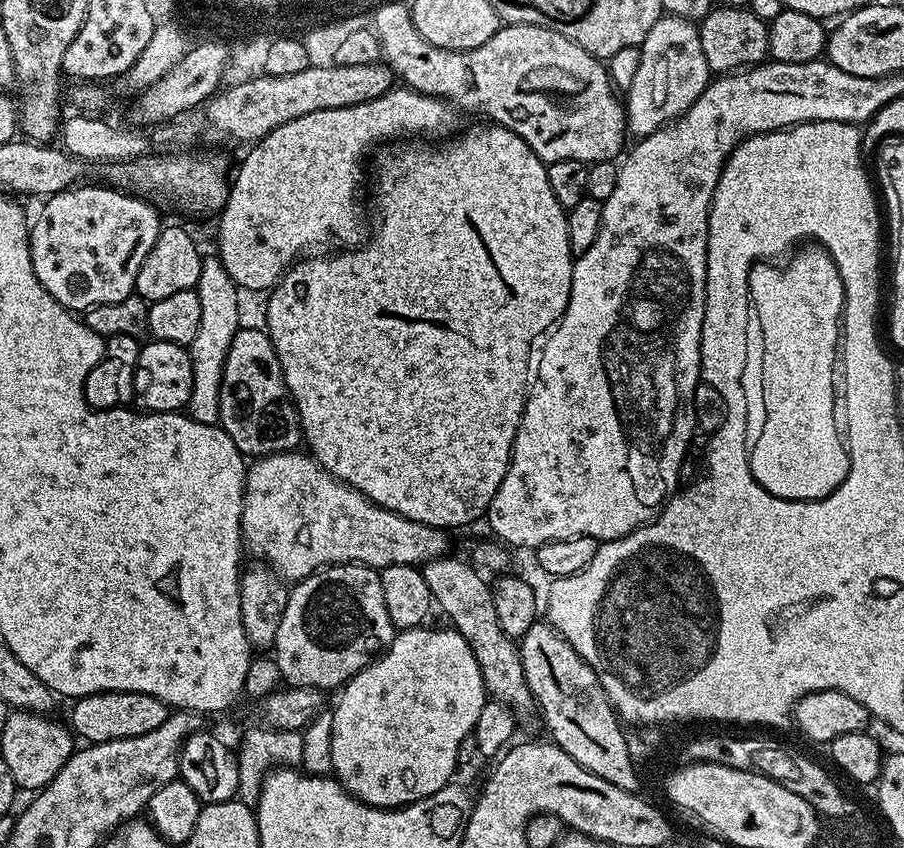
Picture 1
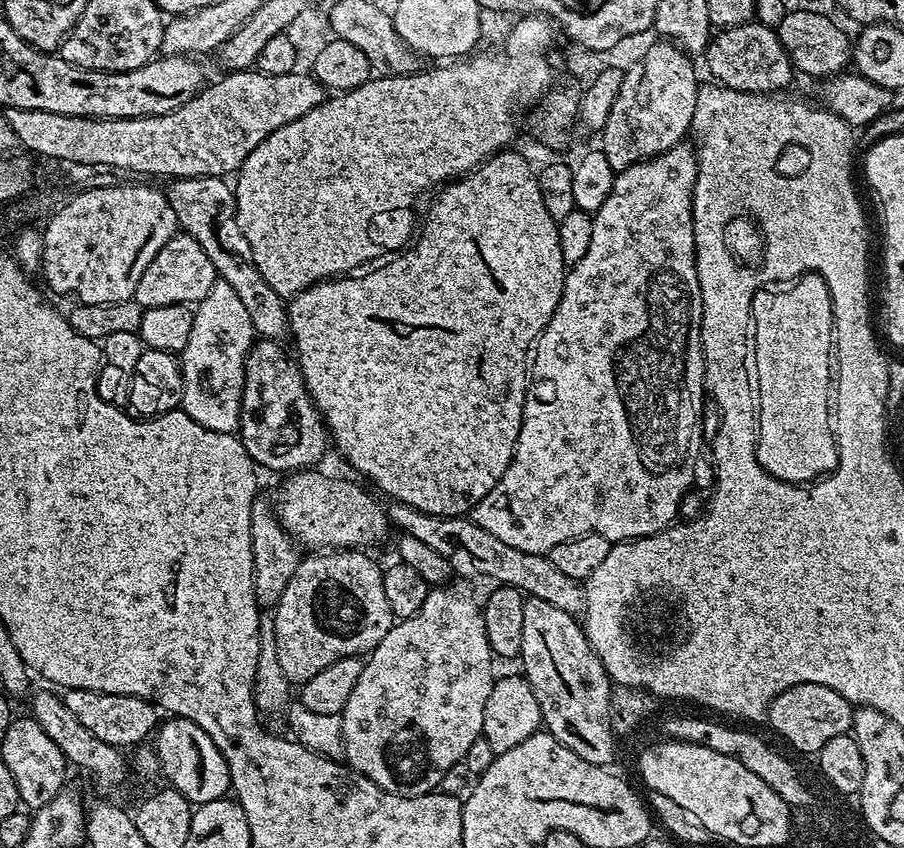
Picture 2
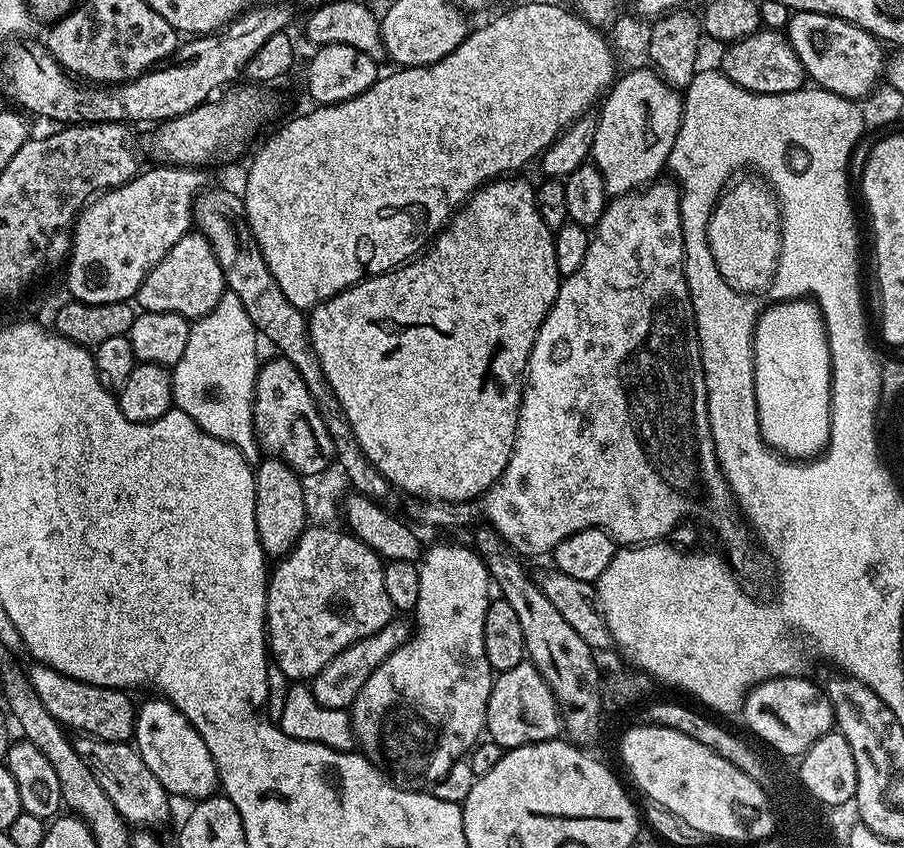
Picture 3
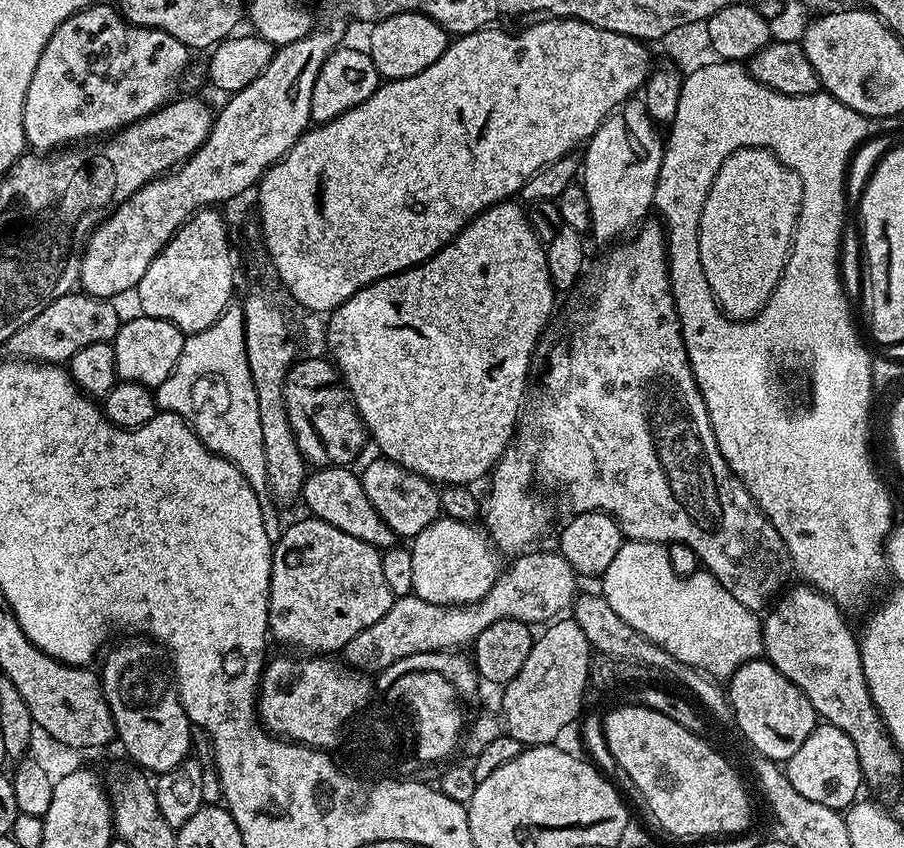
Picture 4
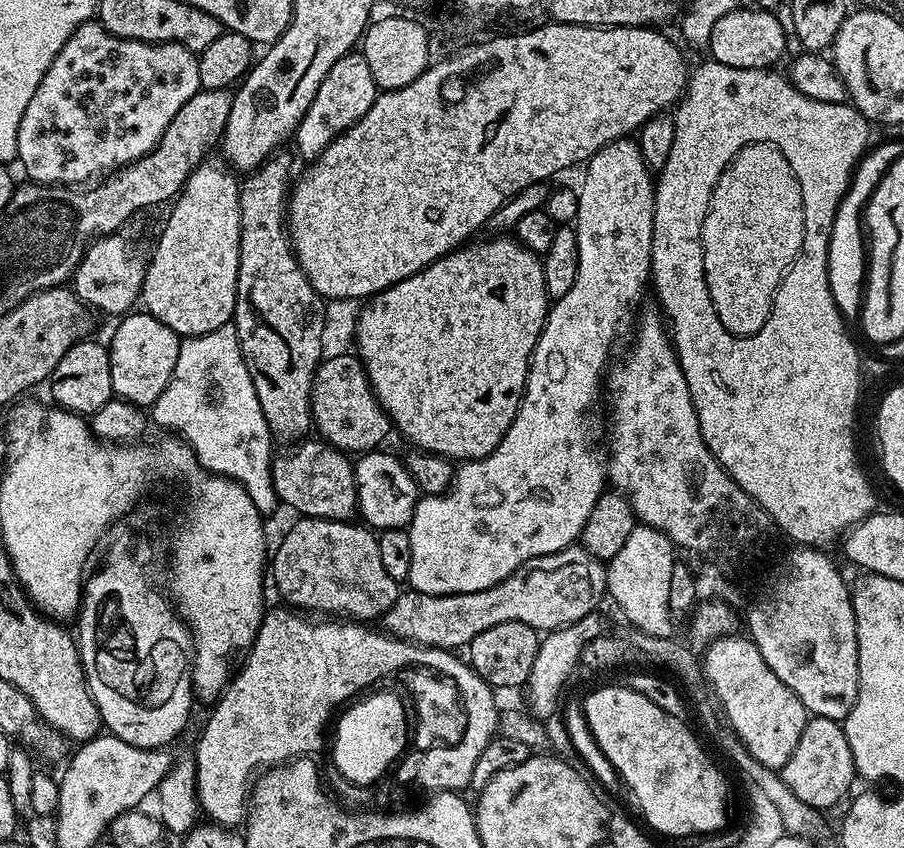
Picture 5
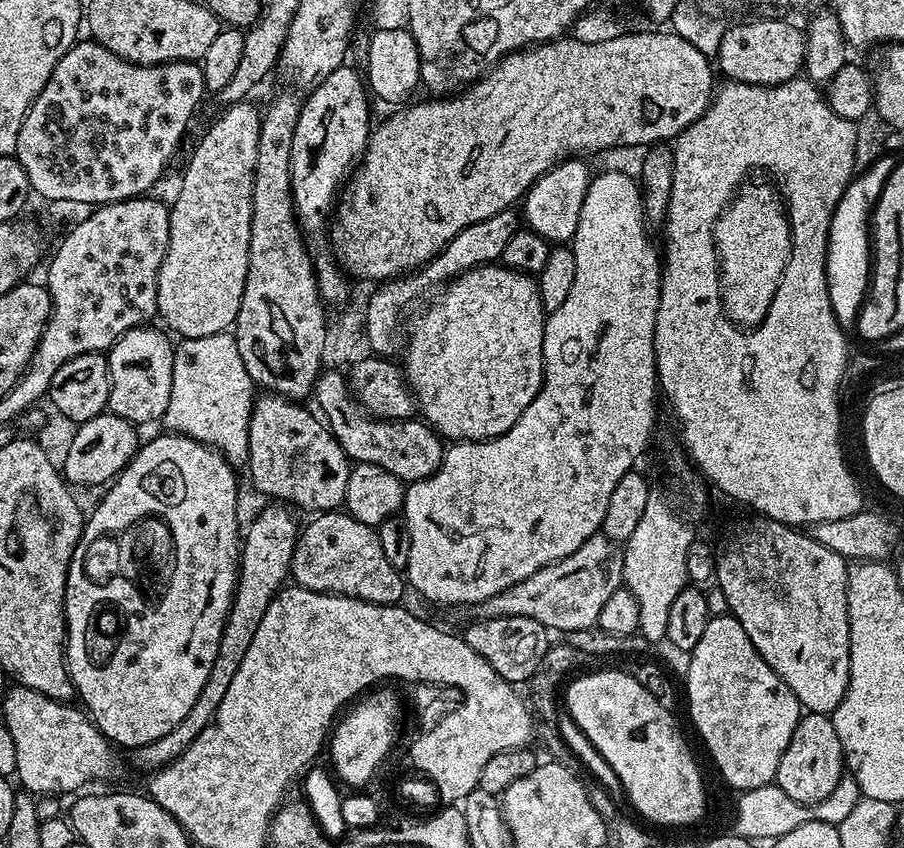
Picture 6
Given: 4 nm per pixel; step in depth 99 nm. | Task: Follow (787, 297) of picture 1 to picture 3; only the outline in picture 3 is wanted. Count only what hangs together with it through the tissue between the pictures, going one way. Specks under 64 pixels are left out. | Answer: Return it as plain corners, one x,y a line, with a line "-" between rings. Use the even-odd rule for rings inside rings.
797,298
795,300
777,300
769,303
769,308
759,313
754,325
754,338
752,339
752,384
756,387
756,409
758,410
758,426
762,438
773,452
787,456
794,460
806,460
820,455
828,446
830,426
832,425
832,355
828,345
828,335
824,329
824,319
820,307
811,298

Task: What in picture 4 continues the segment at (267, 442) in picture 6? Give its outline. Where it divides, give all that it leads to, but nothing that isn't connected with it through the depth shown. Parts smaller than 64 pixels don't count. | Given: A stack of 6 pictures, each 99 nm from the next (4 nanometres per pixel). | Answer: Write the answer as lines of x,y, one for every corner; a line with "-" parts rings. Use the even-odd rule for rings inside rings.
351,467
343,468
316,468
309,471
304,480
304,491
302,493
302,504
309,508
311,515
315,519
326,522
342,534
350,534
353,538
362,538
370,546
379,548
393,547
397,543
398,537
395,532
378,518
378,510
370,506
370,498
366,498
366,490
362,486
359,475

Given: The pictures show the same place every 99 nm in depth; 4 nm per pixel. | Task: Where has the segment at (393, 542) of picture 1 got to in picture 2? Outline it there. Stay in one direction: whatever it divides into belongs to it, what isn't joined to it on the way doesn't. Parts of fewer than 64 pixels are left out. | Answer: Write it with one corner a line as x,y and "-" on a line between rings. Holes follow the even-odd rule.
301,470
285,475
276,492
276,500
274,499
276,517
296,539
296,543
308,550
368,550
371,549
371,544
382,543
388,536
388,528
390,529
385,505
380,505
367,487
359,488
348,480
335,480
332,476
323,476
316,471
320,470

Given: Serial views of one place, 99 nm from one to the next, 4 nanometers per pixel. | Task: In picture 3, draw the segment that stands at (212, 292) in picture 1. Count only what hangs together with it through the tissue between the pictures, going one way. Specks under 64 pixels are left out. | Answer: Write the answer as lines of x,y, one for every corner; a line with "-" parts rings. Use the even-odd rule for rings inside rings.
226,290
218,298
218,306
191,325
186,350
171,369
173,405
190,414
206,434
232,444
250,462
262,456
252,409
256,374
262,363
261,357
256,357
256,336
258,340
257,326
250,322
246,306
242,306
238,294

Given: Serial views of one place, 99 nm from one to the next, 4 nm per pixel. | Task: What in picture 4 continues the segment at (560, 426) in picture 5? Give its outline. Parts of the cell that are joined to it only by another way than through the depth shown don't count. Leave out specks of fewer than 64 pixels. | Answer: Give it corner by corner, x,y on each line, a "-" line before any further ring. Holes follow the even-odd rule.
633,98
624,101
617,111
610,113
604,119
602,126
598,126
595,134
588,139
583,152
582,187
586,194
586,202
592,219
590,236
591,239
593,236
600,244
609,243
608,245
611,245
613,242
627,237
647,217
644,215
647,214
648,208
650,212
653,207
652,199
658,182
658,170
662,166
662,158
664,157
662,132
652,115
648,113
643,99
-
509,450
497,462
490,473
492,489
488,492
488,504
483,505
482,521
488,527
492,540
504,552
520,554
525,551
548,528
548,506
536,492
531,492
528,487
534,484
534,468
520,452
-
437,518
427,524
417,536
411,537
414,558
414,586
418,598
435,604
473,604
490,590
498,575
496,560
488,540
463,520

